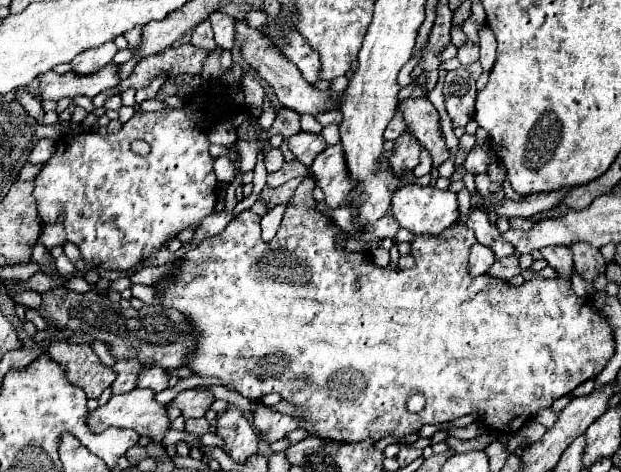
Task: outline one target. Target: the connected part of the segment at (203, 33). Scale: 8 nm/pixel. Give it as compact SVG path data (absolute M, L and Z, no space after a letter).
M203 21L199 23L195 29L193 29L193 37L191 37L191 43L205 49L209 55L217 49L215 41L213 41L213 29L211 29L211 23L209 21Z

